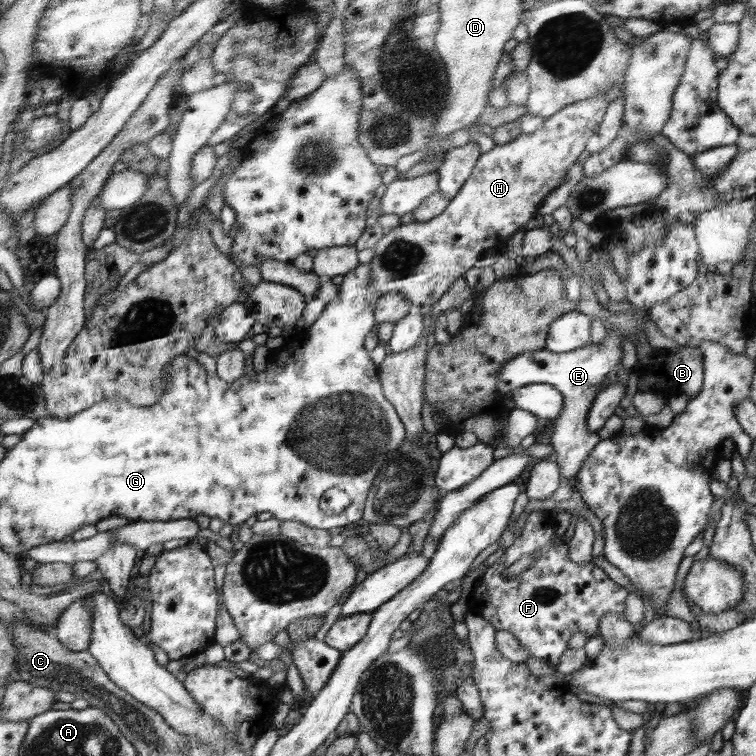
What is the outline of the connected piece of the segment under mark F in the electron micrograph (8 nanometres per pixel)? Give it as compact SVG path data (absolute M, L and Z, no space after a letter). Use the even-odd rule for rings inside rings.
M533 511L526 519L520 536L515 538L496 563L486 569L481 580L476 584L471 594L470 611L490 621L497 630L506 630L518 638L529 657L539 658L550 666L558 666L560 656L566 652L568 638L577 632L580 640L596 632L600 628L600 620L606 613L618 613L624 616L624 601L628 596L628 590L613 582L602 568L593 563L575 564L568 556L568 546L565 542L555 543L555 527L557 526L554 512ZM535 552L539 555L531 562L531 566L522 572L520 576L504 576L504 570L523 556L530 556Z

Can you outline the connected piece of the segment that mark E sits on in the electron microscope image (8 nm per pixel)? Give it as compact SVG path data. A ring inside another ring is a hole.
M593 247L593 252L588 256L588 262L580 261L584 282L581 283L581 296L577 313L588 319L592 316L601 319L607 332L606 338L601 343L597 345L590 344L567 353L550 352L547 348L540 352L526 352L509 360L509 362L505 362L499 371L499 389L504 394L518 387L528 386L528 384L550 384L550 386L556 387L562 393L563 409L555 420L550 444L556 452L554 459L559 464L561 475L568 478L568 482L574 491L577 491L575 484L584 460L588 458L592 449L602 440L597 433L589 429L587 416L593 406L593 402L595 402L595 397L599 394L600 385L608 380L608 376L612 374L612 371L621 364L623 348L620 336L626 334L627 338L637 345L633 332L635 330L643 330L643 326L639 323L641 319L616 315L603 307L596 298L596 293L592 289L594 280L592 280L592 276L588 275L586 268L590 264L600 274L599 264L611 261L610 253L605 251L597 252L596 247Z

